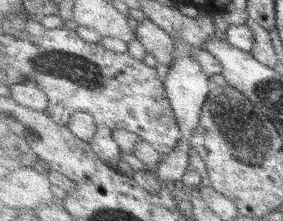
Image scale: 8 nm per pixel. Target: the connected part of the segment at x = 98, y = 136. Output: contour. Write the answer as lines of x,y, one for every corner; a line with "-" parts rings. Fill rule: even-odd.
18,19
16,25
17,32
34,33
34,45
40,51
38,59
20,61
16,67
22,71
24,81
34,77
48,96
45,114
56,123
66,126
75,113
90,113
97,125
90,144
104,163
112,169
118,169
121,153
113,135
118,125
135,133
144,142
150,142
160,153
169,154
175,150
183,135
171,108
171,101
167,98
165,82
160,80
154,67
134,59
127,51
116,53
99,43
82,41
75,30
62,27
46,29
36,21
22,19

